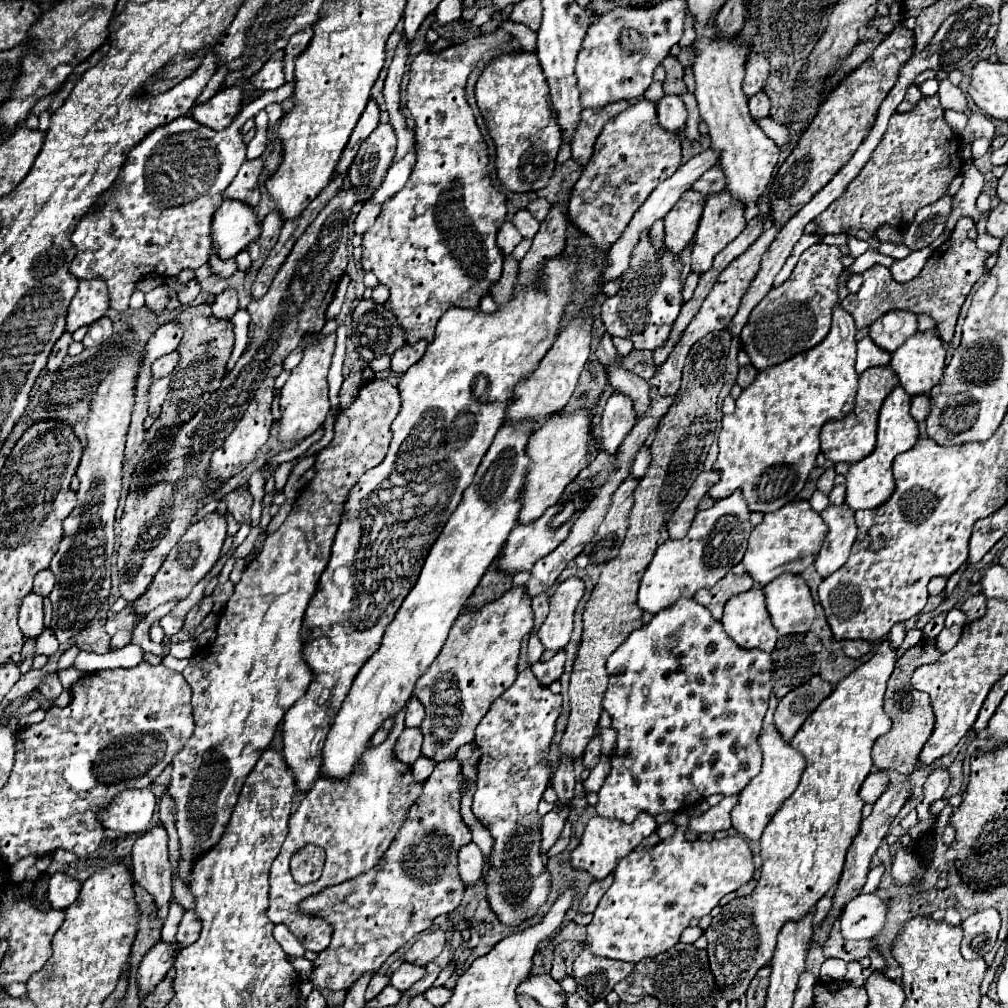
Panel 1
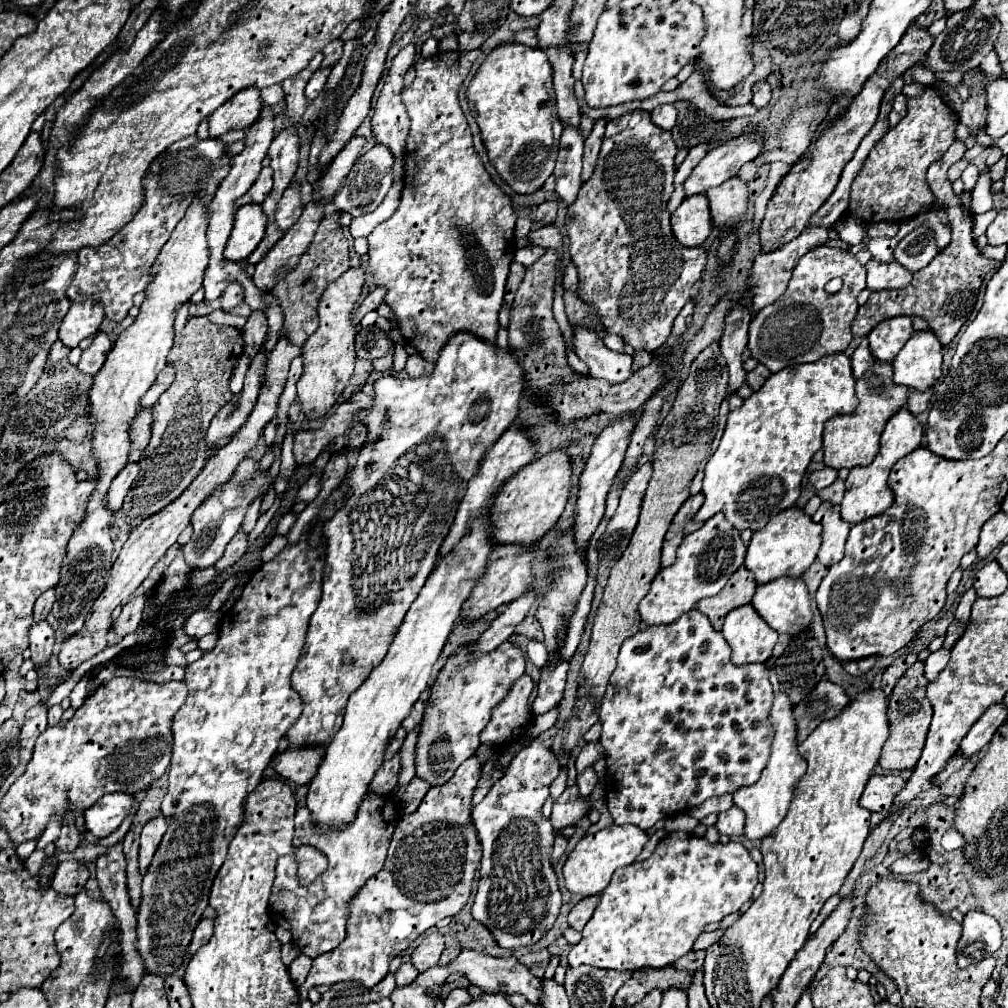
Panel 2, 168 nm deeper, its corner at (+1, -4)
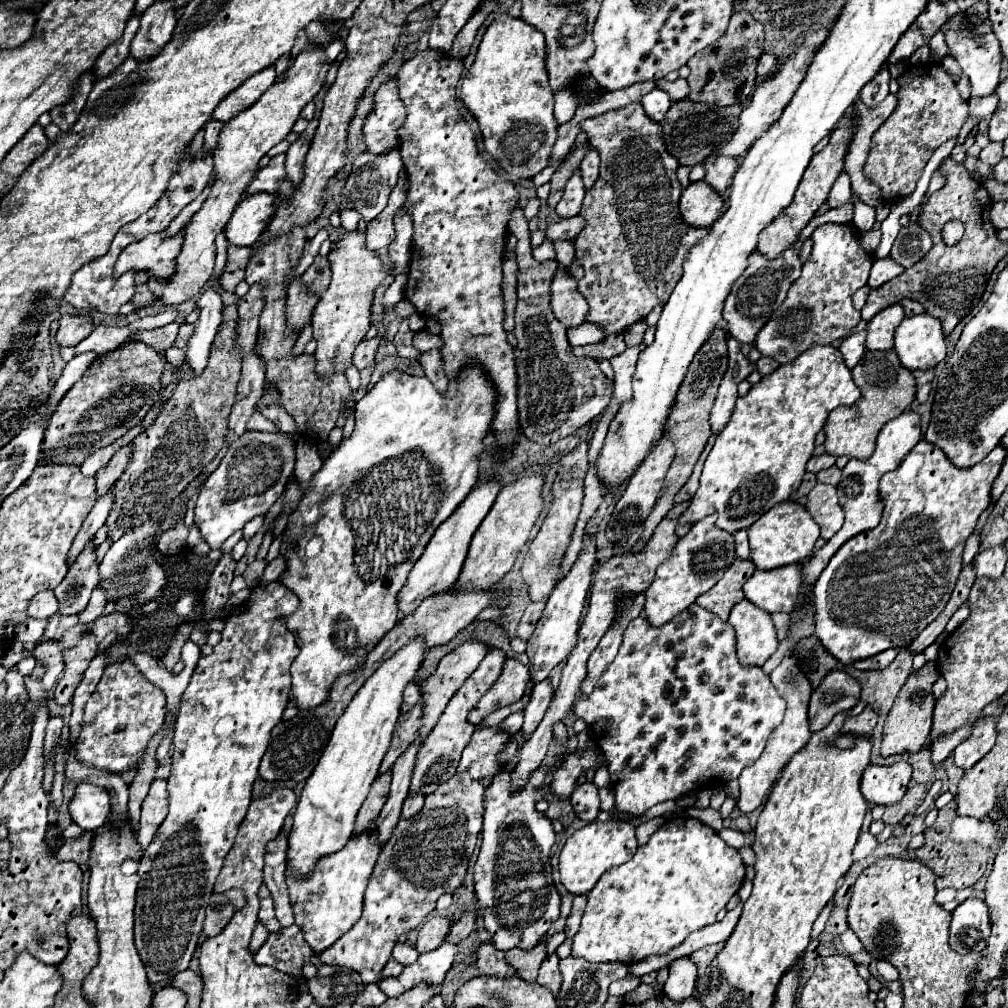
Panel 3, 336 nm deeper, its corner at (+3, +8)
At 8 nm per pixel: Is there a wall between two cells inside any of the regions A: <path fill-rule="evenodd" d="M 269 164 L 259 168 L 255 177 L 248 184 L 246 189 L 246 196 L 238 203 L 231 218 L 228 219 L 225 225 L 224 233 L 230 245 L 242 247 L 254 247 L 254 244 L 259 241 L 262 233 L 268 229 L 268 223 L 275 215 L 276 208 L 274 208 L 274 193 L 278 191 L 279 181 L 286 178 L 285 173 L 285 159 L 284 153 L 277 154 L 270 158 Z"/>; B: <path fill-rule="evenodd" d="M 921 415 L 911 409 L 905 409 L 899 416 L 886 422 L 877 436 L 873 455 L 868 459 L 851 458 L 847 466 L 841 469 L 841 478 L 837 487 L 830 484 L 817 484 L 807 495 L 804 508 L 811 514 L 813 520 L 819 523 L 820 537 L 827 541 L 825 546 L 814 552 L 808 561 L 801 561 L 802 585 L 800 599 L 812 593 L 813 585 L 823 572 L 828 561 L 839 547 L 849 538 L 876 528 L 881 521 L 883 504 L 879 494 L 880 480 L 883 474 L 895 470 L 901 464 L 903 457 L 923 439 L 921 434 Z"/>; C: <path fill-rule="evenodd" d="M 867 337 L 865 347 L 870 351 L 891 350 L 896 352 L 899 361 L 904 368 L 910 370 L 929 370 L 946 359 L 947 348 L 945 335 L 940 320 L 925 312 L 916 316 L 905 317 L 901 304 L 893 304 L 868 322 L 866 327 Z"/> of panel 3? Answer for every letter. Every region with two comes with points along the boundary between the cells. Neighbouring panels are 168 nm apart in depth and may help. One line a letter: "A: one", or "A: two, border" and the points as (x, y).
A: two, border (273, 194), (267, 191), (257, 191), (246, 195)
B: two, border (837, 487), (838, 502), (842, 509), (843, 522), (828, 541)
C: two, border (906, 317), (898, 324), (894, 331), (893, 348)

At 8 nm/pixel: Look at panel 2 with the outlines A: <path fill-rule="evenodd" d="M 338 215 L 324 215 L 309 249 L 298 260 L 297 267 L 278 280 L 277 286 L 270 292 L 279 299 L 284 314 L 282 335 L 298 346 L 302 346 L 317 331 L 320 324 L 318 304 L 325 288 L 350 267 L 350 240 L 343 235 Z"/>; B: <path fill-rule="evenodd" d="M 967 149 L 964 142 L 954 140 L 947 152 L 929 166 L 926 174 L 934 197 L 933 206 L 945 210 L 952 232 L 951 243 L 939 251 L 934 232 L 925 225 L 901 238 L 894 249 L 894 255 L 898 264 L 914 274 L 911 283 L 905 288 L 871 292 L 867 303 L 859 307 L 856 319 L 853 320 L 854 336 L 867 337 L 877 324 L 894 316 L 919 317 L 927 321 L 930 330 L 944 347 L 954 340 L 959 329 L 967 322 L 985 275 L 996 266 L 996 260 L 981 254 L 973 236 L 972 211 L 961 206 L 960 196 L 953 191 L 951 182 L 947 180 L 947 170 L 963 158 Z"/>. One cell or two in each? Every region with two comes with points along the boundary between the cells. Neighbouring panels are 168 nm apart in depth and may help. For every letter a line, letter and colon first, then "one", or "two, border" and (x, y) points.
A: one
B: two, border (940, 251), (923, 269), (914, 275)

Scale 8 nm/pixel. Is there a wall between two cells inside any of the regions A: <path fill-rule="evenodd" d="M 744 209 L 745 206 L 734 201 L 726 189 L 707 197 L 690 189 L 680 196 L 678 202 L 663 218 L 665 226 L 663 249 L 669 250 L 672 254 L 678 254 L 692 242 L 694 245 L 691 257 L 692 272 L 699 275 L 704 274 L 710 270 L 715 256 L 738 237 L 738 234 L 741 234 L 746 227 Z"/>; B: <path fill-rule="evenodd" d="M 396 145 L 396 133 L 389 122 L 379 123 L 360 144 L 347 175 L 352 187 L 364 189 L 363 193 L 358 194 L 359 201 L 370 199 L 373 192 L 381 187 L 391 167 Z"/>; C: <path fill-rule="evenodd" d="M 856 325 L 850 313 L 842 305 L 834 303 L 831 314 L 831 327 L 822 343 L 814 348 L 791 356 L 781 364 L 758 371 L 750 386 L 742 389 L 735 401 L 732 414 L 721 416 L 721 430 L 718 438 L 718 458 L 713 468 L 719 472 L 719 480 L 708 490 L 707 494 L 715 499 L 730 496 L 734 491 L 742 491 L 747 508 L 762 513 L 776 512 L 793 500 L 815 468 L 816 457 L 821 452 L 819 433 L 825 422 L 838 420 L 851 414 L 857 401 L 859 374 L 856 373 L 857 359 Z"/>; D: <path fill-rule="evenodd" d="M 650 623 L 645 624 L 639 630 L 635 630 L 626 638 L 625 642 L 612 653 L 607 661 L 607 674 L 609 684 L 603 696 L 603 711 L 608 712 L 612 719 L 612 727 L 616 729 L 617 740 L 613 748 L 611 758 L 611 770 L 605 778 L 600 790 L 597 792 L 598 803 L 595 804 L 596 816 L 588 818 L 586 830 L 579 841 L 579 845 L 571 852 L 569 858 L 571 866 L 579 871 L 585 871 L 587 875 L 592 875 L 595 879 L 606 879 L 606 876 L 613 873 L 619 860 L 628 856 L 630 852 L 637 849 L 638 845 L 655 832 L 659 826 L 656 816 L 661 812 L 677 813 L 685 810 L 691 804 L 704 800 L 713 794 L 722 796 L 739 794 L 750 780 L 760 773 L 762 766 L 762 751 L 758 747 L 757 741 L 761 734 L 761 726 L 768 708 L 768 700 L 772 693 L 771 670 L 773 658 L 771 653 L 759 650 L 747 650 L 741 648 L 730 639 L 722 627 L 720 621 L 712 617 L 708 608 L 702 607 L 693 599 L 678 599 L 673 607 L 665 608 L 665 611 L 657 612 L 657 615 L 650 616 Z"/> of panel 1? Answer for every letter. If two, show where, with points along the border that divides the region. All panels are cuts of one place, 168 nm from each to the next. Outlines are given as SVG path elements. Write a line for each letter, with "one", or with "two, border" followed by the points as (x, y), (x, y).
A: two, border (705, 197), (699, 219), (692, 241)
B: one
C: one
D: two, border (597, 815), (619, 818), (626, 822), (634, 819), (642, 811), (647, 811), (655, 817)

